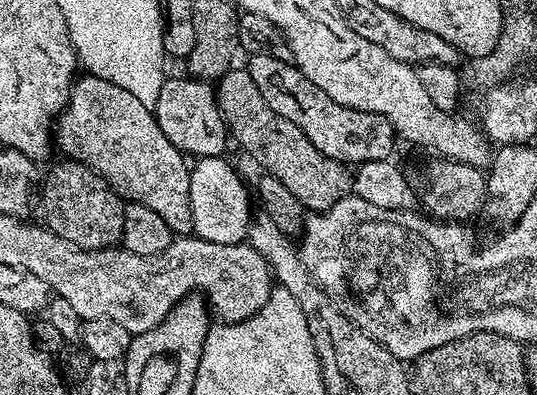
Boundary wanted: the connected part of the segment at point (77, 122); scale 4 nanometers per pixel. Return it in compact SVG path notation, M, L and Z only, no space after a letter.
M92 75L78 76L73 82L73 90L69 92L69 102L55 122L55 145L65 152L62 154L68 160L81 161L87 168L94 169L119 194L122 201L134 201L143 203L143 207L151 207L151 211L156 211L167 222L167 227L171 227L174 235L193 233L190 162L186 154L177 149L167 135L163 135L152 108L139 103L130 92L107 79Z

